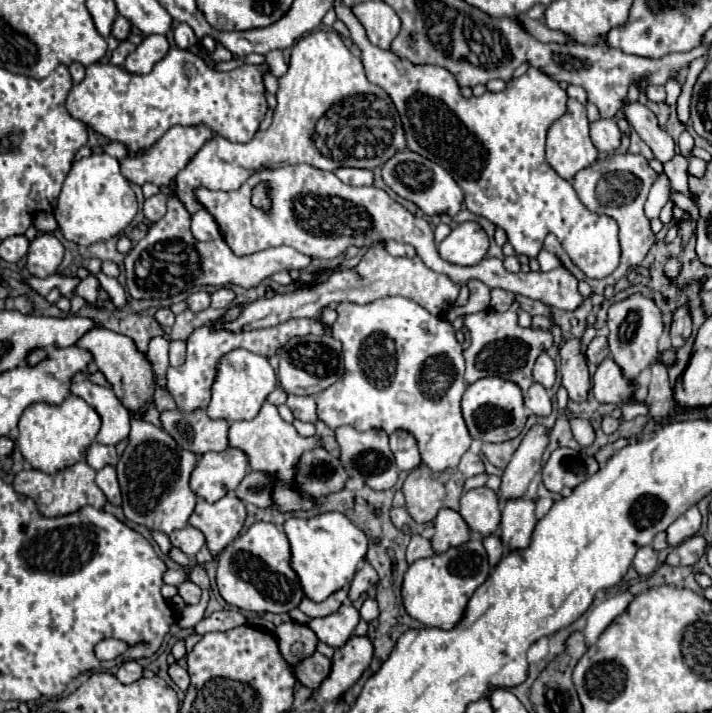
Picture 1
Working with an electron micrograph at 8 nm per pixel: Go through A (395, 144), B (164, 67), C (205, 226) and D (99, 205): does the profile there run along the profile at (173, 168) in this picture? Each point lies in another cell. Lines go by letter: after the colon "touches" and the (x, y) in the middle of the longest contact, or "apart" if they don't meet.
A: touches (192, 157)
B: touches (168, 129)
C: apart
D: touches (122, 173)

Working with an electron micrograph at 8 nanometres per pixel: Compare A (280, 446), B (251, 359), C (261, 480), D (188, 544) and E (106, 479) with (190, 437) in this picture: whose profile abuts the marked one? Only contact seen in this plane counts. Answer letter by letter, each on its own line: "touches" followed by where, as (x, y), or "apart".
A: touches (227, 434)
B: touches (215, 418)
C: apart
D: apart
E: apart

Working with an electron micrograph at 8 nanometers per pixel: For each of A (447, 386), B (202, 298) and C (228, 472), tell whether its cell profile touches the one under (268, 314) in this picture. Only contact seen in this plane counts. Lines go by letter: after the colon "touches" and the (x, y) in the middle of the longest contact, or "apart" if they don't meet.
A: touches (393, 296)
B: apart
C: apart

